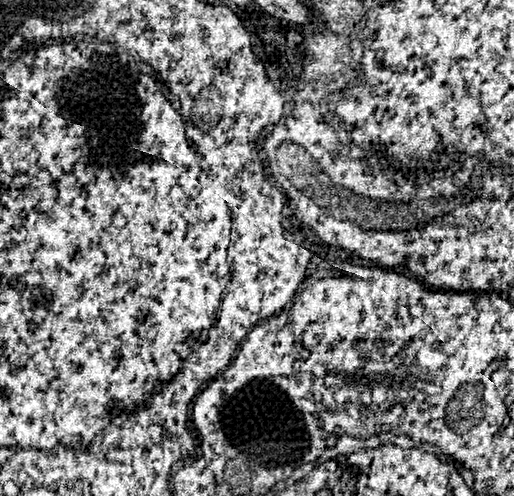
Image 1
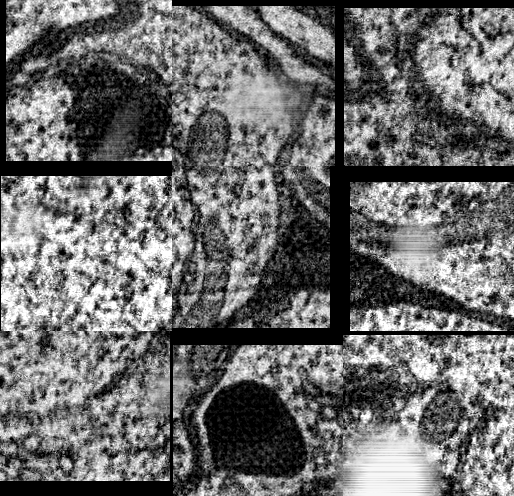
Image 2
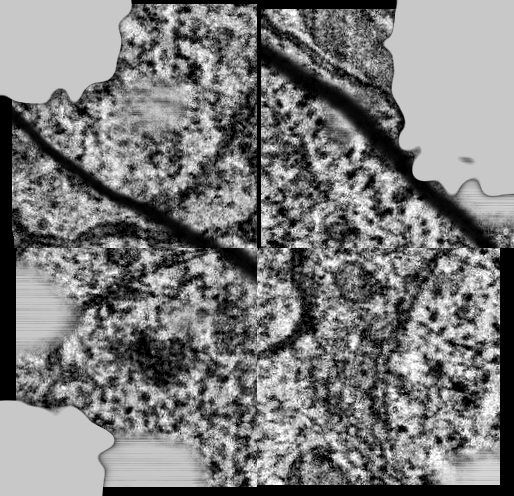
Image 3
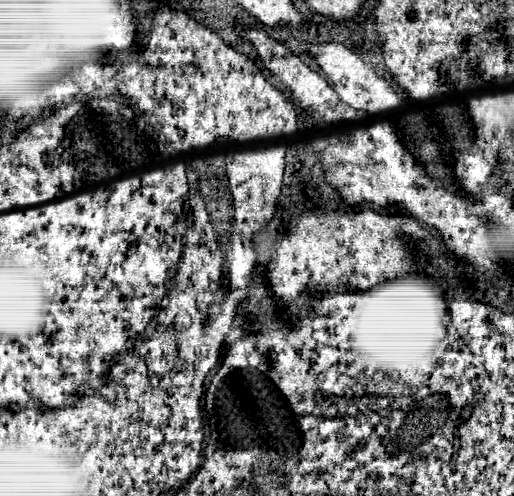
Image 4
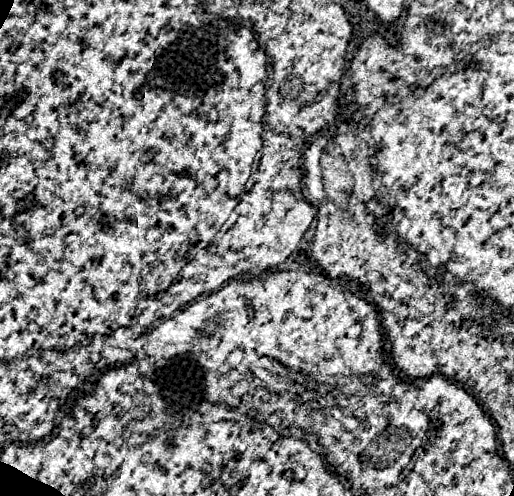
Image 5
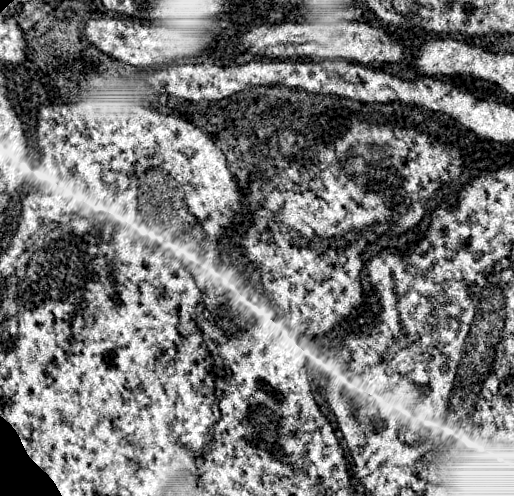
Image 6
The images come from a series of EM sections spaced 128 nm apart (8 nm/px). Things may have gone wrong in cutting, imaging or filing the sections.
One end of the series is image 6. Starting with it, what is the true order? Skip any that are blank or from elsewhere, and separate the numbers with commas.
6, 4, 2, 1, 5, 3

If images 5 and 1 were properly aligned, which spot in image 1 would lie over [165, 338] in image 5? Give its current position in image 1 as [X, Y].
[229, 389]

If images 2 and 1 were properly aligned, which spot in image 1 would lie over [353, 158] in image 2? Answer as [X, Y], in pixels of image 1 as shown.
[338, 142]

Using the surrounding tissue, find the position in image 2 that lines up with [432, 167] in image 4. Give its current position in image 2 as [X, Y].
[442, 196]

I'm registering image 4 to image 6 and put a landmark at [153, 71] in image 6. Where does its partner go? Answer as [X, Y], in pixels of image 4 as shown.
[285, 67]

